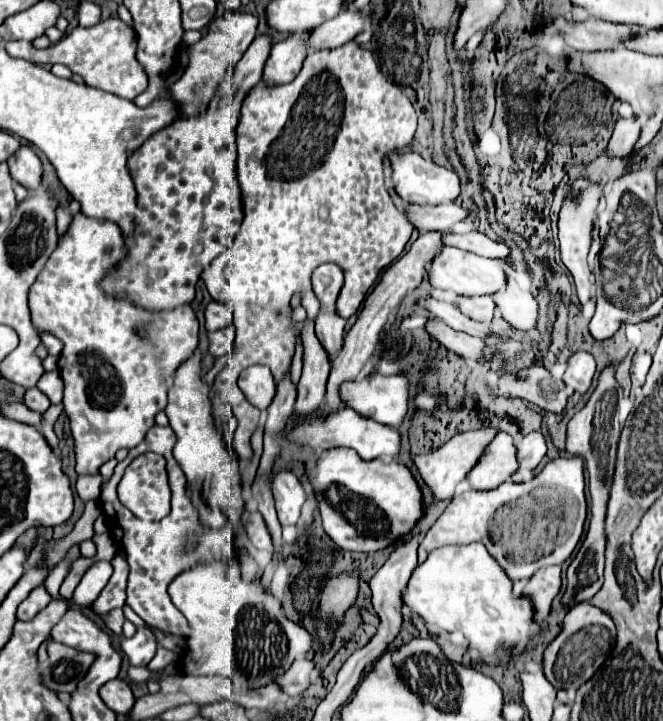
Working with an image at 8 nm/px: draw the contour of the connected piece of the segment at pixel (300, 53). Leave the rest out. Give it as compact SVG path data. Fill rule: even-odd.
M306 31L290 35L288 39L276 43L270 51L270 57L266 59L264 65L264 73L262 73L262 81L266 85L284 85L290 83L300 67L302 61L306 57L306 41L302 41L302 37L306 37Z

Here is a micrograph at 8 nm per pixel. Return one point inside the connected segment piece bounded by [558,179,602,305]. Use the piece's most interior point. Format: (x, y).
(575, 224)

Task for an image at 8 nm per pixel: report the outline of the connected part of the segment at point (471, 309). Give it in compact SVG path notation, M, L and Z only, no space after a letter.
M478 295L478 297L460 297L456 301L456 307L468 315L474 321L488 323L496 315L496 307L488 295Z

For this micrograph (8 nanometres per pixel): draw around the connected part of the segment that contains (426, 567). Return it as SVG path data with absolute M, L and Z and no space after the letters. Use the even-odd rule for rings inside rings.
M482 543L434 549L426 561L414 569L402 601L426 623L446 631L462 631L470 641L470 649L476 649L482 657L492 655L504 639L538 637L538 631L530 629L530 599L512 595L512 581L502 573Z

